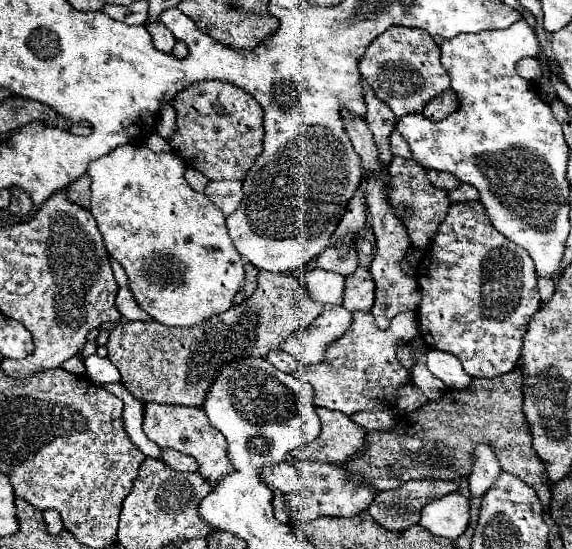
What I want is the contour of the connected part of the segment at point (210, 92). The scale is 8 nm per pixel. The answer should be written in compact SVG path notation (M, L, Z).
M217 80L195 82L175 98L177 110L177 132L171 136L171 148L177 152L187 166L203 172L209 180L243 180L253 166L255 158L263 152L263 108L245 90Z

